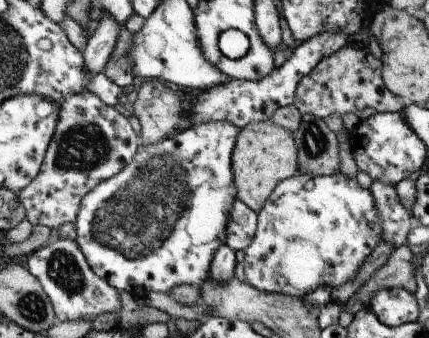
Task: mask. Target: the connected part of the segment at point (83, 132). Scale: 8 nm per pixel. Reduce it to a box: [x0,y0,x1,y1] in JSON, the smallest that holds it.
[18,91,143,228]

